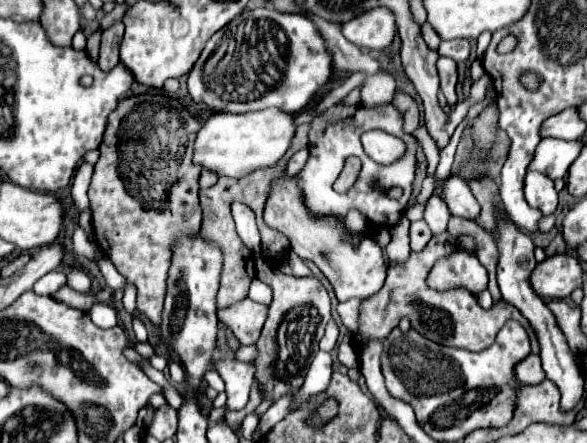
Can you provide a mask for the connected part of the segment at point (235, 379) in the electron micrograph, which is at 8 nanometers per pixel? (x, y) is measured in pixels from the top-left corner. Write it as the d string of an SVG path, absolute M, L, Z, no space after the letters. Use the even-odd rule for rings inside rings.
M214 361L212 367L220 373L226 383L226 411L240 411L250 399L254 385L254 365L242 361Z

